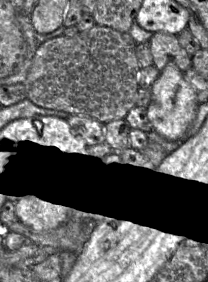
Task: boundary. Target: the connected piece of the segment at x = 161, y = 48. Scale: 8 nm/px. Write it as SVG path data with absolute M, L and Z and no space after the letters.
M155 33L148 45L153 57L153 66L159 71L166 65L174 65L183 74L189 69L191 57L180 46L177 36Z

